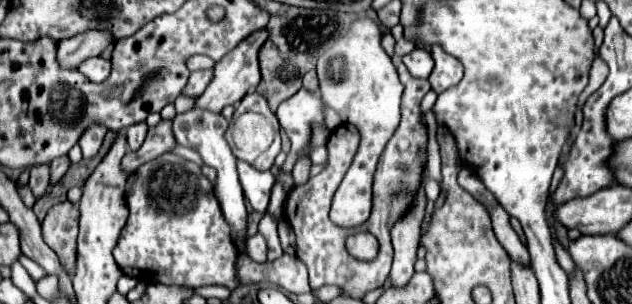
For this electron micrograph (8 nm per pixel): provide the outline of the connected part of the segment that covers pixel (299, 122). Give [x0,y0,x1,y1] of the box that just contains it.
[275,89,323,171]

